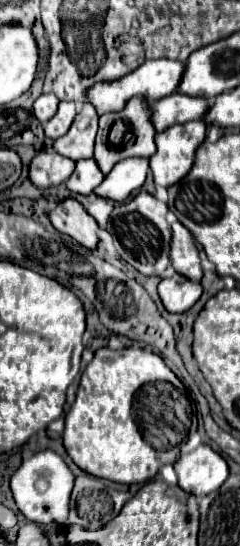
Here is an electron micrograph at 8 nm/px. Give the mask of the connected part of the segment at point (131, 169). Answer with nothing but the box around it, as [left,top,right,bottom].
[94,157,148,203]

